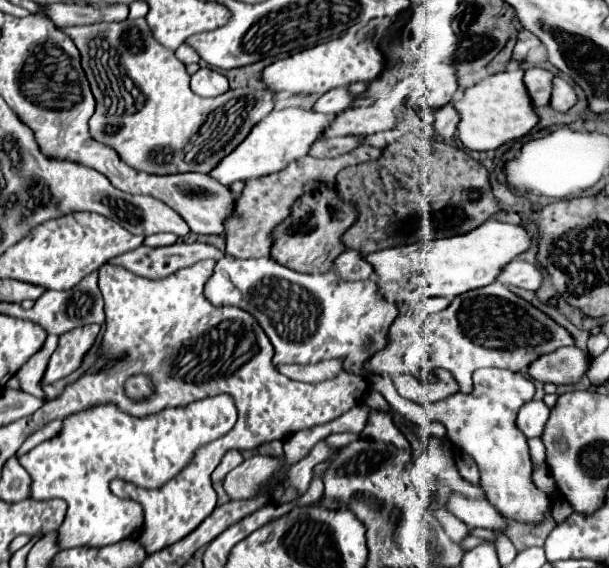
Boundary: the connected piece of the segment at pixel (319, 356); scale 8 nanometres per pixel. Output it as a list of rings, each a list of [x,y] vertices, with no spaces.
[[[222,257],[204,293],[214,305],[234,305],[258,319],[274,345],[274,365],[306,365],[344,357],[346,371],[364,373],[362,363],[386,345],[388,327],[398,315],[398,307],[384,301],[378,295],[378,285],[370,279],[342,281],[332,271],[322,275],[296,273],[270,257]]]

